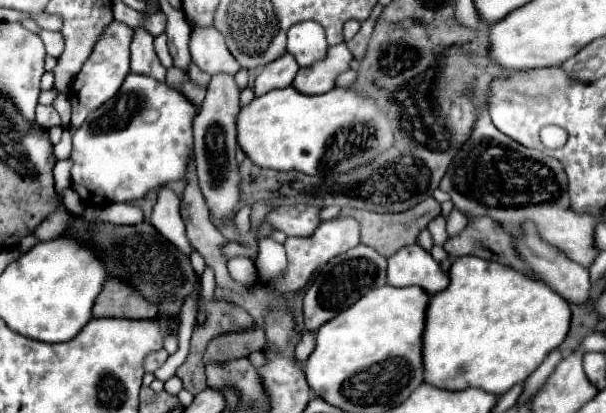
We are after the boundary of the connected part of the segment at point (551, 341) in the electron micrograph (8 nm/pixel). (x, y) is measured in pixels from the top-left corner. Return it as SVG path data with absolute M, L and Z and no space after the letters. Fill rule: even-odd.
M461 256L451 264L449 286L431 296L423 330L423 368L429 384L443 390L483 388L491 394L503 394L523 382L543 358L557 348L569 330L571 308L567 300L555 294L545 282L531 280L509 266L487 262L477 256Z

